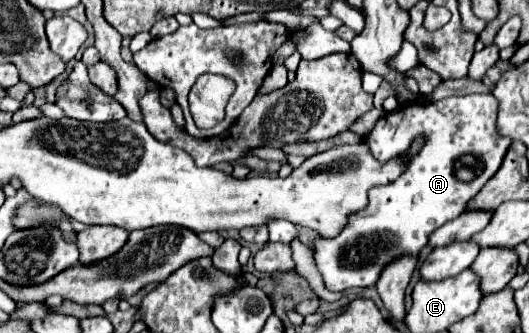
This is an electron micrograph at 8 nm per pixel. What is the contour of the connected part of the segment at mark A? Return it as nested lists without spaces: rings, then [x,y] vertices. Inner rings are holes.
[[[491,94],[451,96],[433,104],[405,104],[399,112],[385,114],[365,136],[373,156],[387,162],[403,154],[415,136],[425,136],[425,146],[409,162],[407,172],[393,184],[375,186],[369,192],[369,206],[349,220],[349,226],[333,240],[317,238],[315,262],[331,292],[343,292],[377,282],[385,262],[397,254],[419,254],[429,234],[465,212],[467,202],[499,170],[511,146],[511,138],[497,132],[499,102]],[[469,156],[469,158],[467,158]],[[469,160],[481,168],[479,176],[459,174]]]

